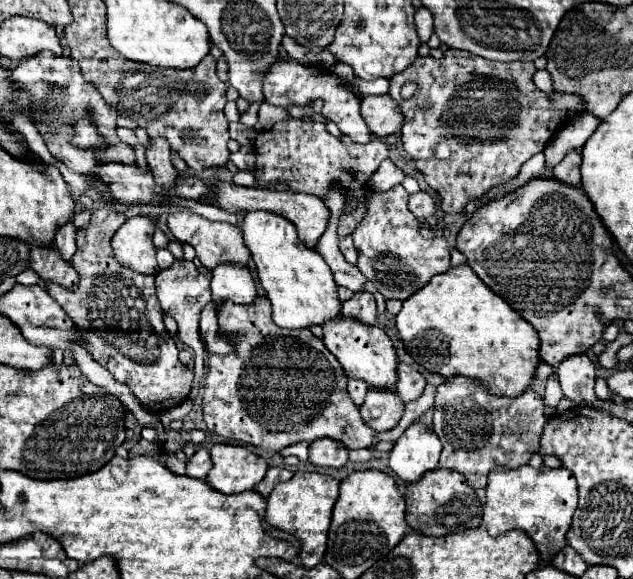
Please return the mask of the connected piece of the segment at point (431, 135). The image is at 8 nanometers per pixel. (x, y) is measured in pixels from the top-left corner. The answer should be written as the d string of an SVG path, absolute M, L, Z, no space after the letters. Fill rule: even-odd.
M449 49L441 59L433 59L431 55L417 57L403 73L389 79L389 95L399 103L405 117L401 129L403 147L415 159L425 181L441 195L441 209L445 213L461 213L471 199L481 197L489 187L513 179L529 157L543 151L549 139L553 139L575 113L585 109L581 95L553 91L553 97L549 97L537 89L533 83L535 71L531 61L489 61L461 49ZM403 81L417 81L419 93L411 99L403 99L399 95Z

